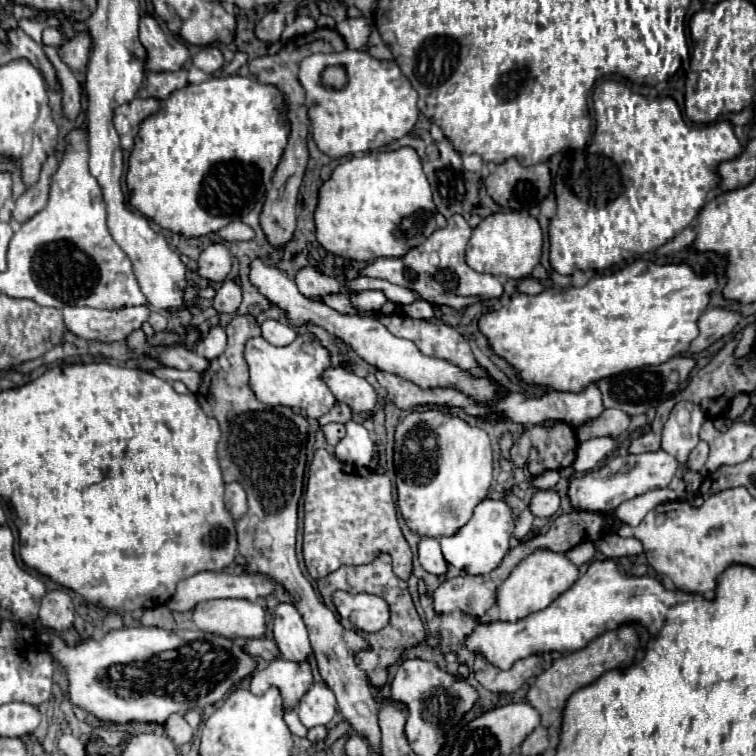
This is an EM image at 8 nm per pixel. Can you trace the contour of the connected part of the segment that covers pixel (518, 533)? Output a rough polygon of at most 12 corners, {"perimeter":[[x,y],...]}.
{"perimeter":[[524,510],[516,520],[514,536],[524,540],[532,530],[534,514]]}

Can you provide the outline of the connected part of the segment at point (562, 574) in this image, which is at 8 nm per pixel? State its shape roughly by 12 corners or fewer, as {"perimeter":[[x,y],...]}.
{"perimeter":[[534,550],[498,588],[500,620],[544,610],[578,578],[564,552]]}

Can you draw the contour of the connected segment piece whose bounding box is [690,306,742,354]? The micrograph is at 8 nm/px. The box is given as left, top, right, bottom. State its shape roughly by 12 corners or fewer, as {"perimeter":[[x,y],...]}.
{"perimeter":[[708,308],[698,320],[700,336],[690,344],[698,354],[742,320],[728,308]]}

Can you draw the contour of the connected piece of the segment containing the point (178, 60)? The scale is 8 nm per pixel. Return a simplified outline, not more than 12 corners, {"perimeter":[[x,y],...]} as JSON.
{"perimeter":[[152,14],[140,18],[140,44],[152,72],[182,68],[188,48]]}

